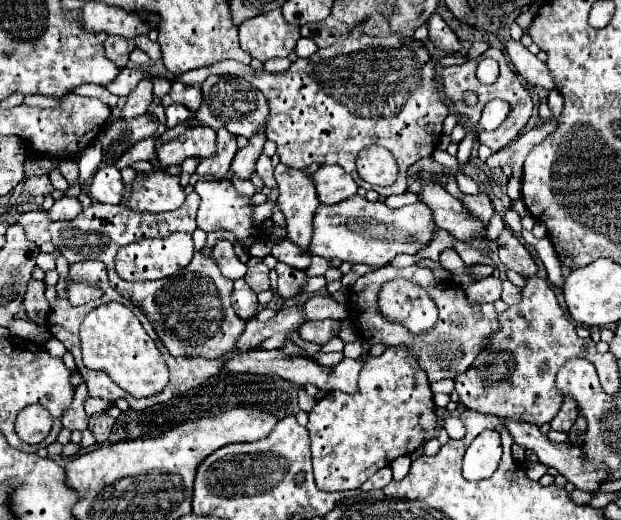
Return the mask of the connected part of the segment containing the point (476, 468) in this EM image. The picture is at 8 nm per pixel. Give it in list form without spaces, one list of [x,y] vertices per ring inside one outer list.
[[[496,430],[478,434],[474,442],[468,446],[464,456],[464,466],[462,466],[464,478],[466,480],[490,478],[498,468],[500,454],[502,454],[502,444],[500,444],[500,434]]]

